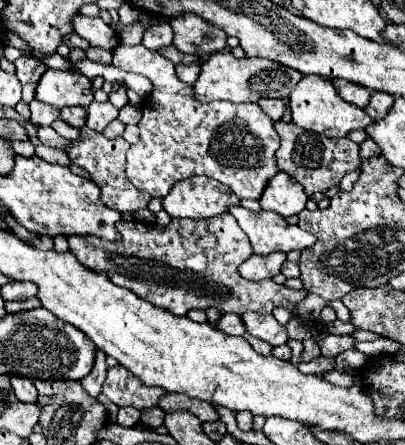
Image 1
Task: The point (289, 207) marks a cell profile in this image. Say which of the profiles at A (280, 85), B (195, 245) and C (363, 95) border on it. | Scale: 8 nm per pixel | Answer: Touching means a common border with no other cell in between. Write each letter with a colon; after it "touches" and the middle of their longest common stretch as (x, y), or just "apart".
A: apart
B: apart
C: apart

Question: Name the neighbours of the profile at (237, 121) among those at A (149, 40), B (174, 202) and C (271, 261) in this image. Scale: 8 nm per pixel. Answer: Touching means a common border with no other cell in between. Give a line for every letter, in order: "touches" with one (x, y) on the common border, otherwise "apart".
A: touches (148, 48)
B: touches (204, 176)
C: apart

